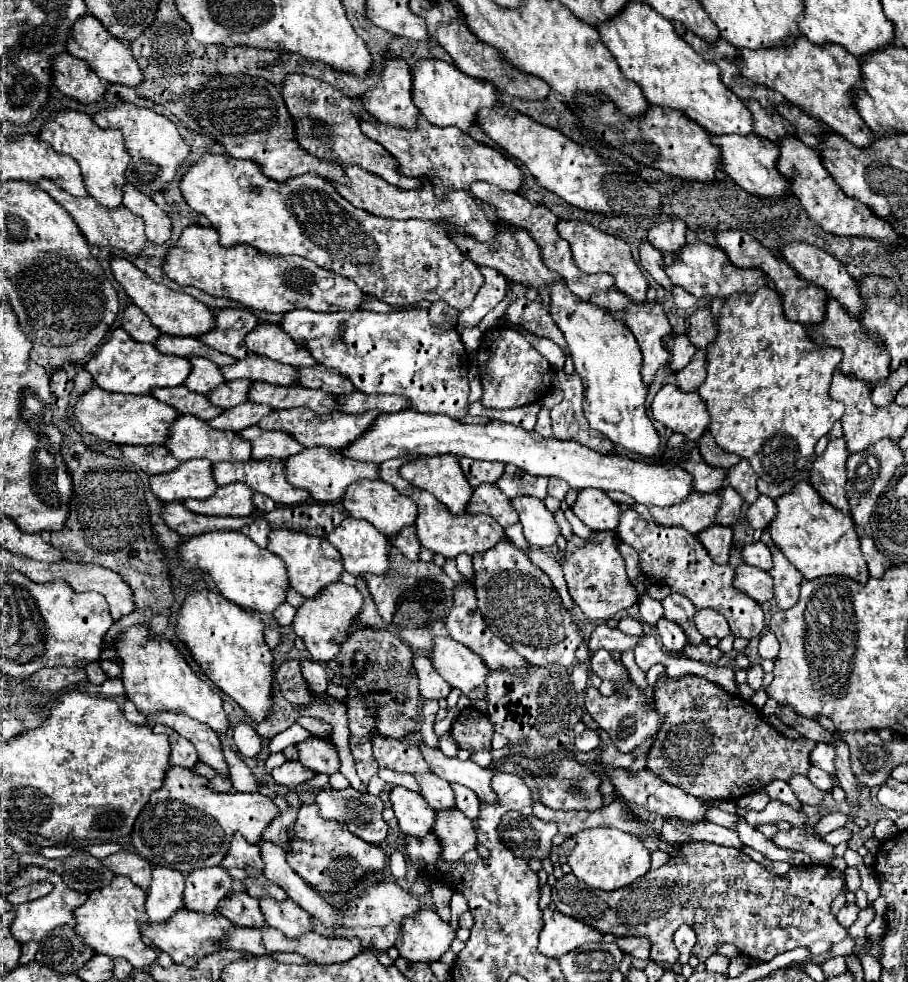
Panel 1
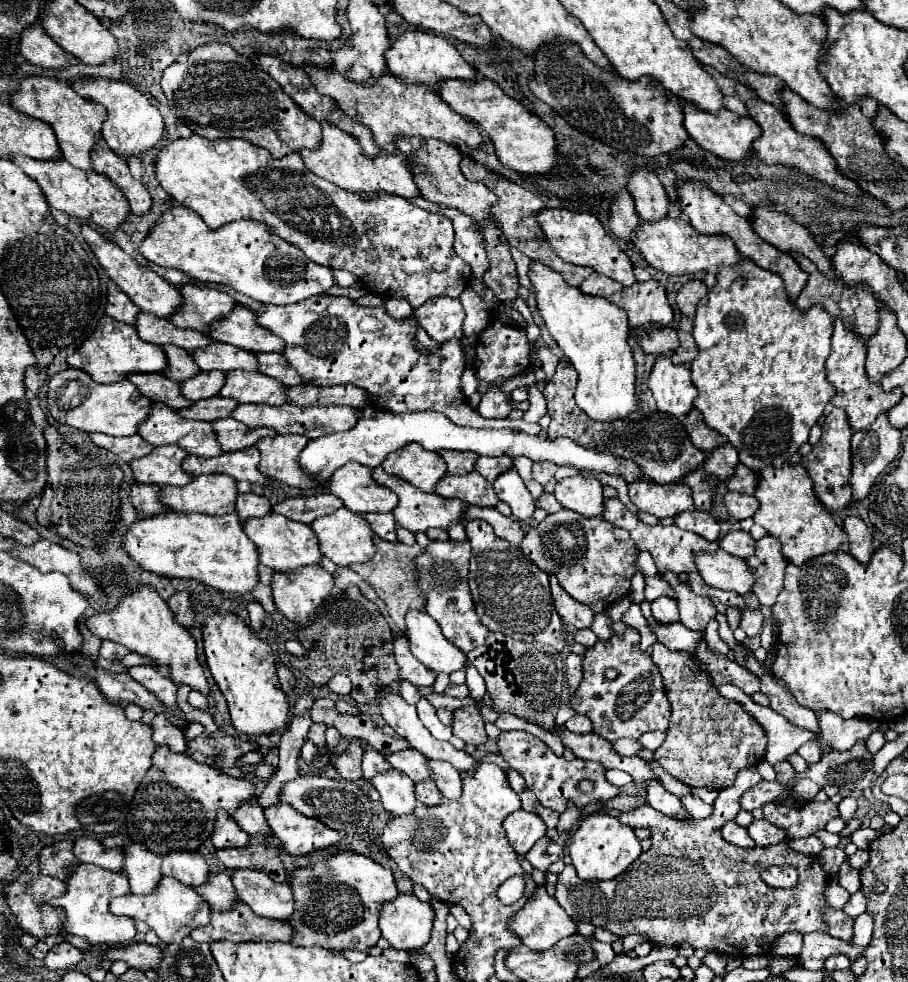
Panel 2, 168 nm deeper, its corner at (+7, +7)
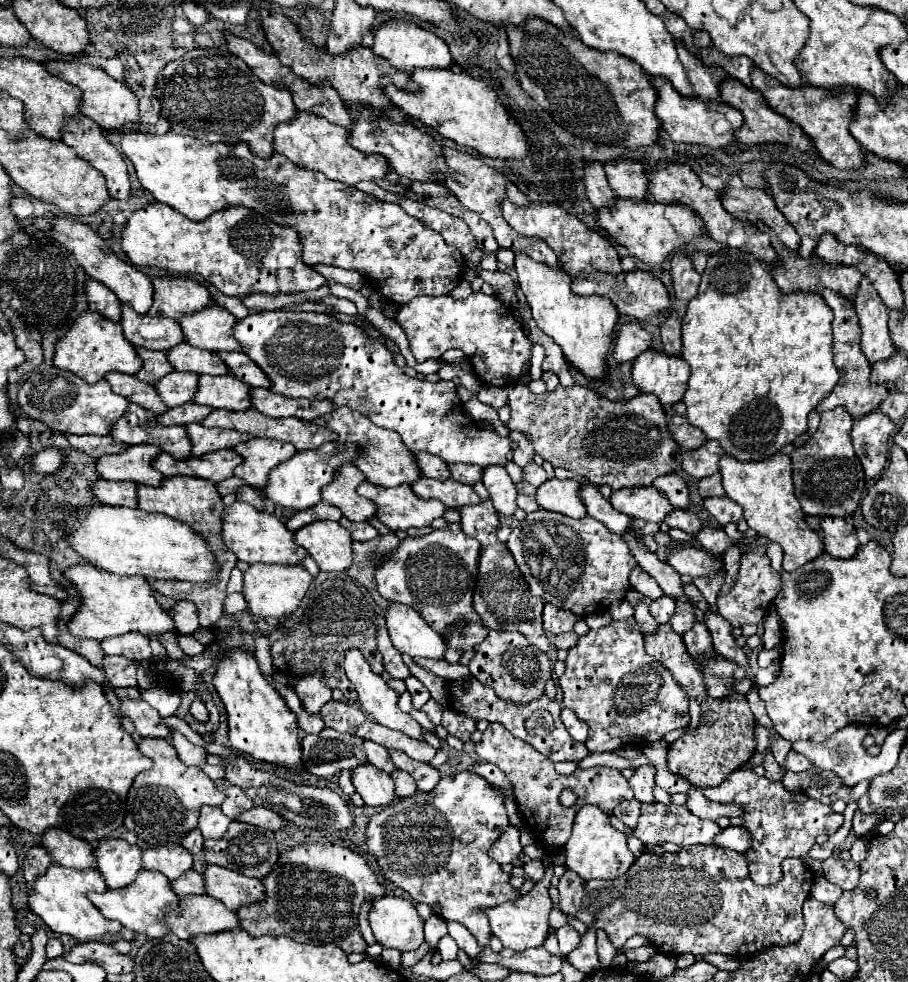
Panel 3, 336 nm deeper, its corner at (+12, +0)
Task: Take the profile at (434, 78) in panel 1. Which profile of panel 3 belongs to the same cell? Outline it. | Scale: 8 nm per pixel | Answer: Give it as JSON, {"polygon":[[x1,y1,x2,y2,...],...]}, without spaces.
{"polygon":[[392,19,374,33,372,51,378,57,386,59,396,71,404,71,404,73,412,73,414,69,452,69,454,67,454,59,448,53,446,41,418,27,416,23,402,21,402,19]]}

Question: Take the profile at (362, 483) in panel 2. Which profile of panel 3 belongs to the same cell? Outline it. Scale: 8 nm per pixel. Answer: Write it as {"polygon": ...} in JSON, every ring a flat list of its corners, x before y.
{"polygon":[[344,465,334,481,322,487,322,499,336,505,350,521,368,521,376,517,376,505,356,493,356,487,364,481,364,473,354,465]]}

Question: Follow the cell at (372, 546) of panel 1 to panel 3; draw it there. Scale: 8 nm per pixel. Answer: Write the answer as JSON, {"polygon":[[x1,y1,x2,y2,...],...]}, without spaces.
{"polygon":[[316,521,298,529,296,543,308,551,320,571,342,573,354,563,352,537,338,521]]}

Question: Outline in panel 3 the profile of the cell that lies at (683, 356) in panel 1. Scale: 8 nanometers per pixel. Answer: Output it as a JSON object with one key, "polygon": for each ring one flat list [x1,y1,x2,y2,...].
{"polygon":[[628,323,618,329,614,357,620,363,634,361,640,353,644,353,646,349,652,349,652,347,654,347,652,335,640,323]]}

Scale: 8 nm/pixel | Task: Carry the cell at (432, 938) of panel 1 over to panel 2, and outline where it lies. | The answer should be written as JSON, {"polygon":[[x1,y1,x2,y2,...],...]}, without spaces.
{"polygon":[[399,894,395,900,385,902,381,908,381,916,379,916,381,936,397,950,413,950,413,948,425,946,429,942,429,936,431,936,431,926,433,926,431,904,421,902,413,894]]}

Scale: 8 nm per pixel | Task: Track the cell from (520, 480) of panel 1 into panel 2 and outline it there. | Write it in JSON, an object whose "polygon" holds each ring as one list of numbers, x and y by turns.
{"polygon":[[479,456,475,460,475,470,489,482,493,482,505,468,511,468,513,460,509,456]]}

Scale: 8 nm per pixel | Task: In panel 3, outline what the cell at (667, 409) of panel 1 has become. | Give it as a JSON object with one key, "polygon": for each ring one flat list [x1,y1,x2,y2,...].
{"polygon":[[656,349,644,351,632,367,632,379,642,393,652,393,664,407,684,399,690,367,680,357,668,357]]}

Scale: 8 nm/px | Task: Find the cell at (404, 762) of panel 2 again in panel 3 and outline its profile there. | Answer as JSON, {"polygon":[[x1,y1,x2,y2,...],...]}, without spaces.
{"polygon":[[364,741,364,749,366,749,368,763,372,763,378,769,386,771,388,775,392,775,392,771,396,771,396,765,392,763,392,759,388,759,388,749,386,747,382,747,374,741]]}

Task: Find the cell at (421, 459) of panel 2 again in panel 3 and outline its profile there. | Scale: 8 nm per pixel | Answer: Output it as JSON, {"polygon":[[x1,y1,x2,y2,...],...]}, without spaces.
{"polygon":[[340,407,340,409,316,419,314,423,334,431,338,435,338,443,350,441,350,443,362,445,364,455,356,461,356,467,364,473,364,477,370,483,380,485,380,487,396,487,402,483,412,485,416,479,420,479,420,467,416,467,414,453,404,447,404,443,400,441,400,435,396,435,394,431,376,427,368,417,360,415,358,411,352,411,348,407]]}

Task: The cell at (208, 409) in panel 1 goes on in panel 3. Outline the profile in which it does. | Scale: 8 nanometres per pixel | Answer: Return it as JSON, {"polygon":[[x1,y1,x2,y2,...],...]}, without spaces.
{"polygon":[[108,373,106,381,112,385,112,391,116,391,118,395,126,397,130,403,136,403,148,411,152,411,154,415,162,415,164,411,168,411,170,407,160,399,158,391,154,385,148,385,132,375,124,375,124,373]]}

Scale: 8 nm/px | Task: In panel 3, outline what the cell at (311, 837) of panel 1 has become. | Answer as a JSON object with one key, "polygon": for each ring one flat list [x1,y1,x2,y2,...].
{"polygon":[[254,807,246,813,242,813,238,817,238,821,258,825,258,827,264,827,264,829,270,829,270,831,280,831,282,827,286,827,286,821,278,813,274,813,272,809,266,809,266,807]]}

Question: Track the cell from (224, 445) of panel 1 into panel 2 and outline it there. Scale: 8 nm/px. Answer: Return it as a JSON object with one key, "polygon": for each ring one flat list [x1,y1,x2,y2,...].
{"polygon":[[151,402,149,416,137,426,137,434,153,446,177,444,187,454,195,456,219,456,223,450,213,436,211,422,185,420,177,416,175,410,165,408,165,404]]}

